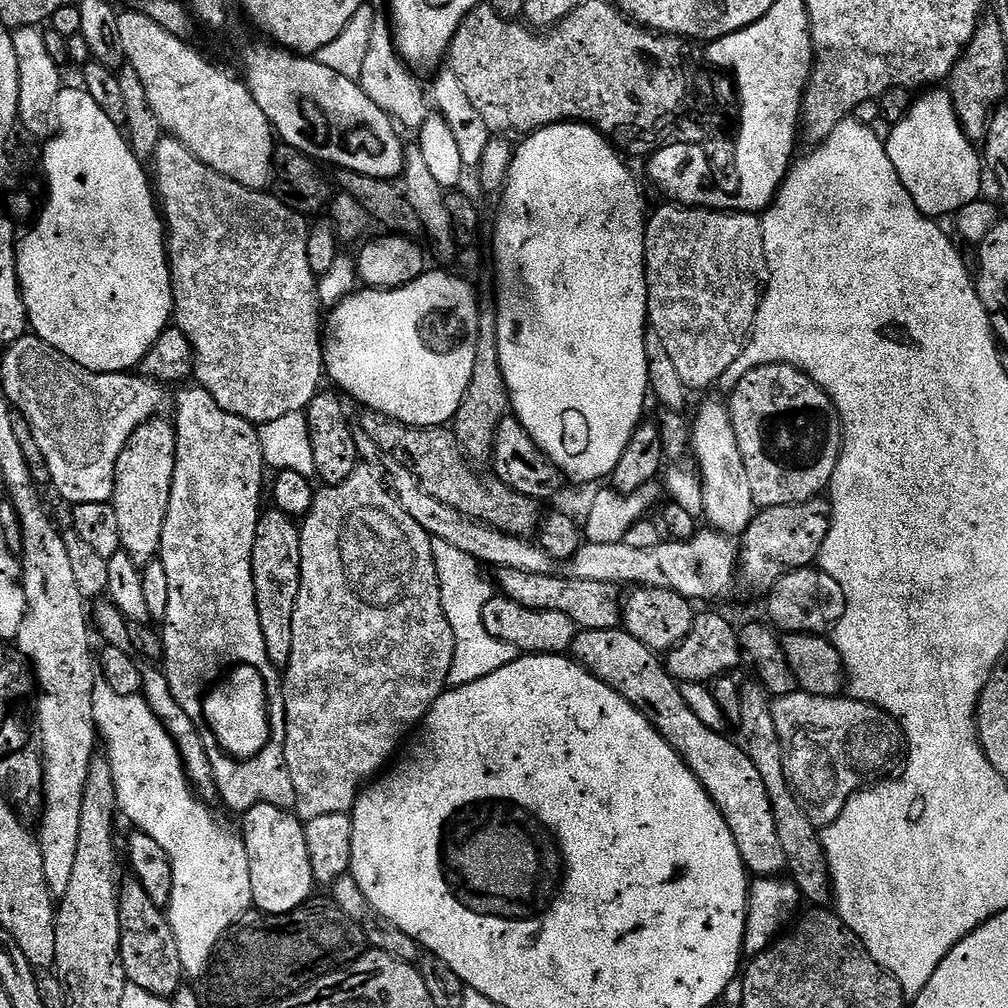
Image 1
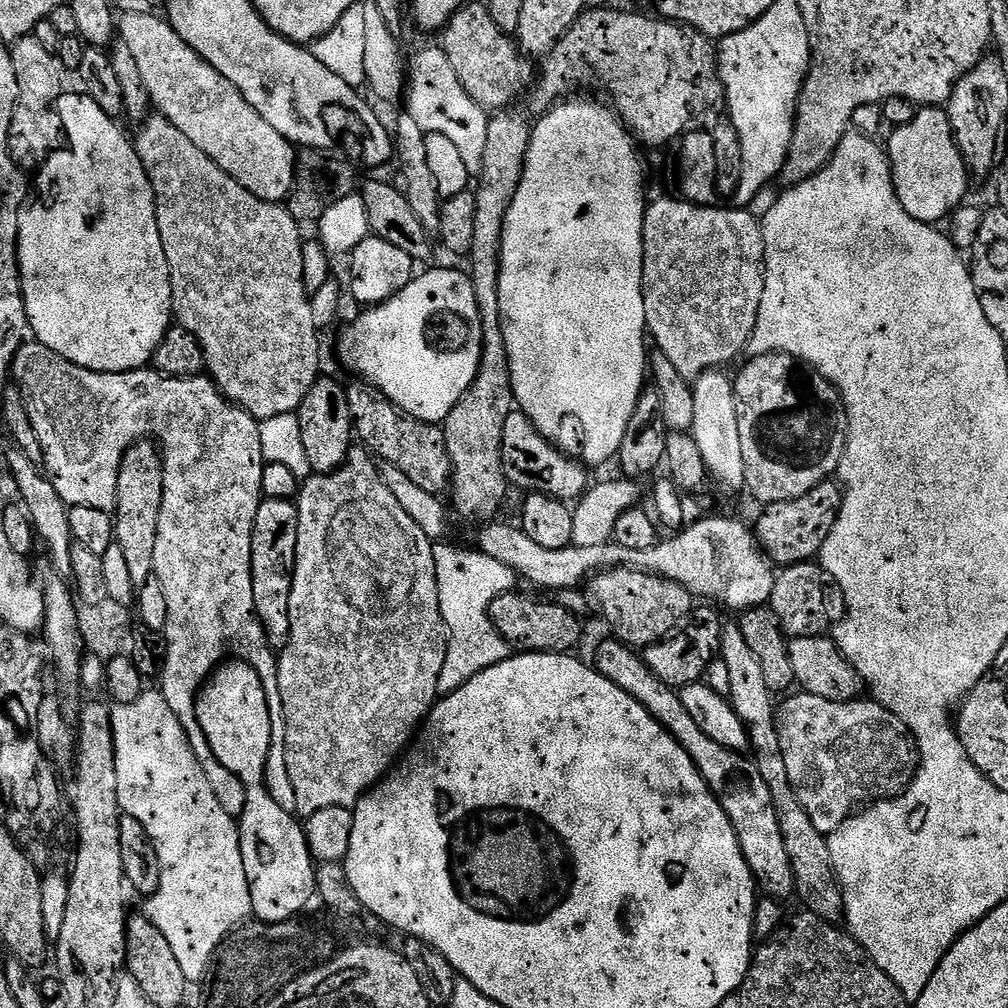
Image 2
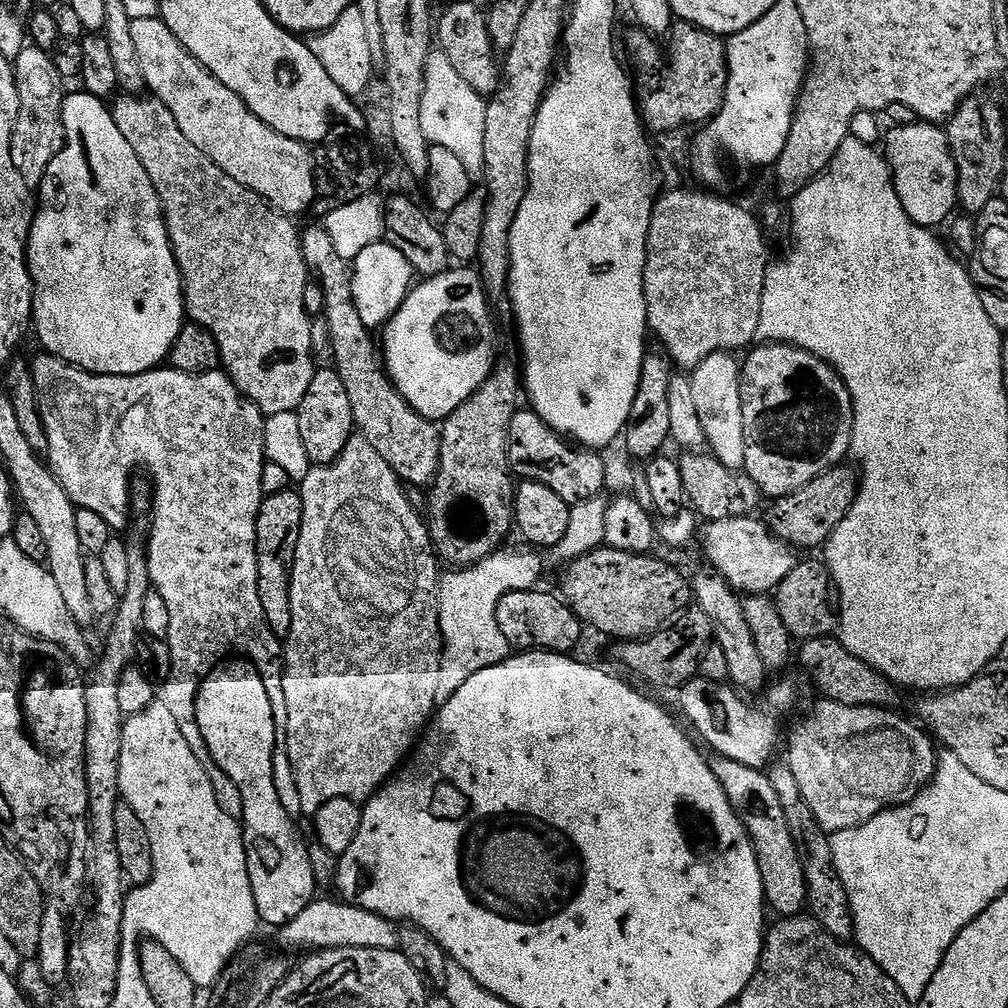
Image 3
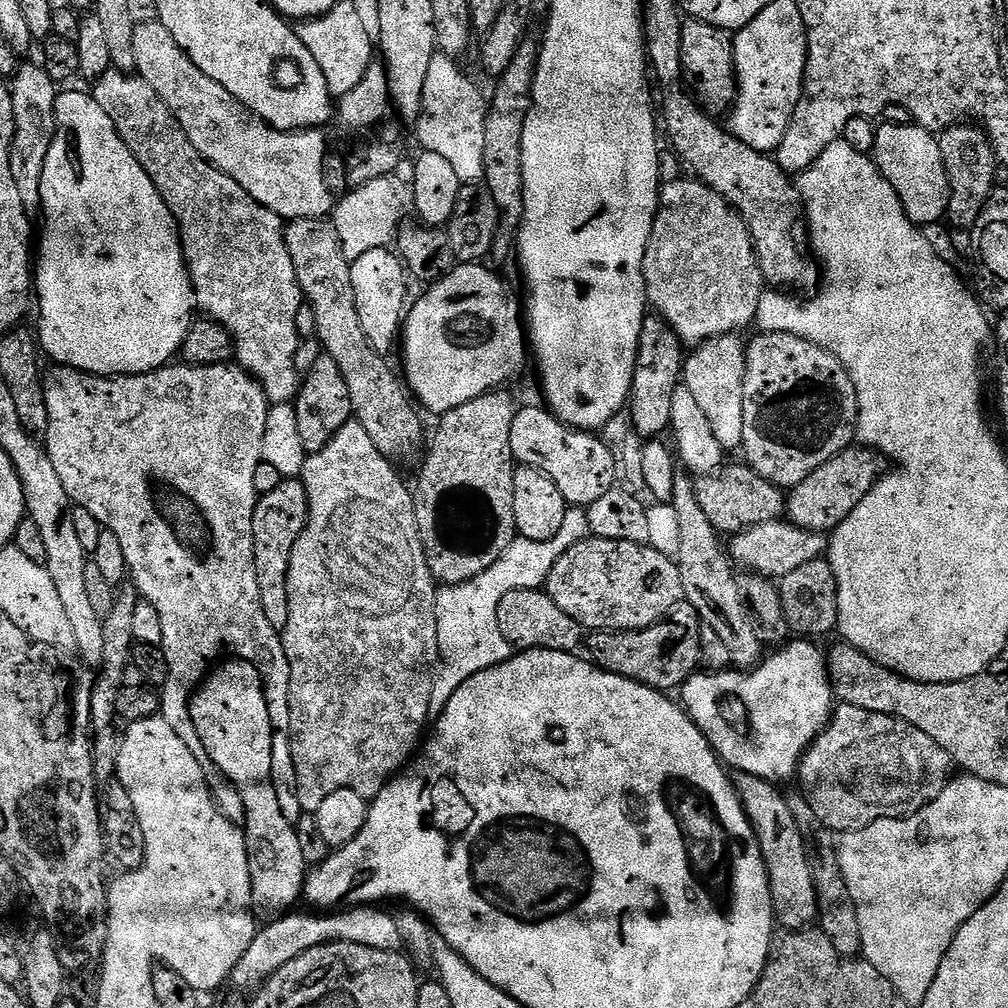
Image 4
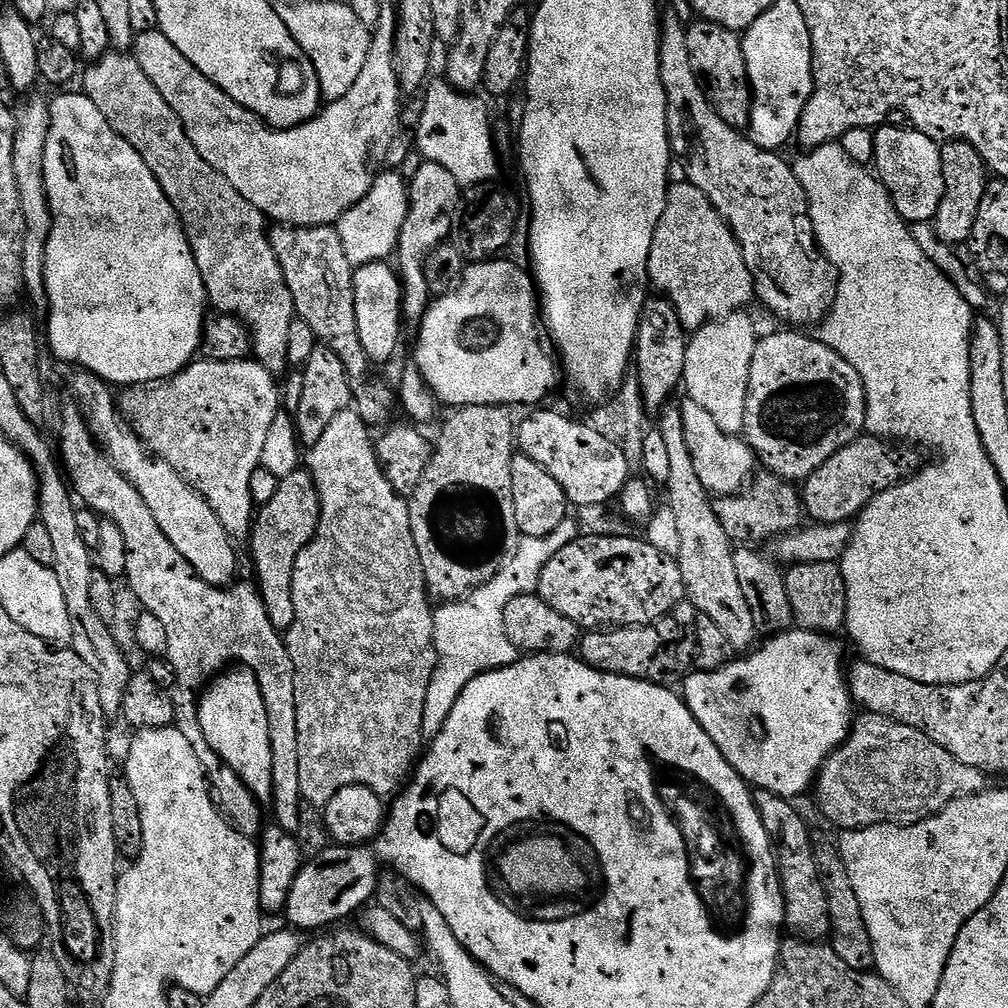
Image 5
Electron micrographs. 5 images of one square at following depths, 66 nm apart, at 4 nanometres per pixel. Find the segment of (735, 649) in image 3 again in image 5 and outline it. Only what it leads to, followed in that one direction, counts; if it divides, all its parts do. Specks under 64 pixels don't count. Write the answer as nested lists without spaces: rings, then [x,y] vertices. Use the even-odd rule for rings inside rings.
[[[674,474],[666,483],[666,490],[666,507],[674,512],[678,525],[680,547],[675,557],[682,570],[686,599],[694,605],[699,615],[711,618],[718,625],[726,642],[730,642],[733,653],[747,653],[757,643],[758,633],[750,605],[738,582],[734,566],[734,543],[726,536],[715,514],[713,497],[706,486],[702,486],[702,481],[691,474]]]

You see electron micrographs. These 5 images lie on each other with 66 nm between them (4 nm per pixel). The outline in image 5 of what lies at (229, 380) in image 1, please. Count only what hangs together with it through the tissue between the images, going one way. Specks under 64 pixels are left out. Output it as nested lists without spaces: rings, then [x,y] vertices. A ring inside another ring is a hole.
[[[109,50],[89,68],[92,69],[82,76],[84,95],[90,98],[90,102],[94,102],[94,106],[98,106],[98,110],[102,110],[102,118],[110,122],[115,132],[130,142],[138,154],[142,154],[142,162],[150,166],[150,174],[158,178],[166,198],[170,198],[184,224],[184,233],[188,236],[194,262],[198,262],[198,274],[202,274],[209,305],[215,311],[236,316],[243,322],[250,333],[251,355],[262,367],[274,374],[287,373],[290,368],[287,356],[290,324],[296,319],[295,308],[290,286],[286,286],[282,266],[274,252],[270,224],[264,213],[246,202],[246,198],[242,198],[242,194],[238,194],[238,190],[234,190],[234,186],[230,186],[230,182],[226,182],[226,178],[222,178],[222,174],[218,174],[218,170],[214,170],[214,166],[210,166],[210,162],[198,154],[198,150],[194,150],[194,142],[190,142],[178,114],[174,114],[170,102],[158,94],[158,86],[146,78],[146,70],[138,66],[135,55]]]

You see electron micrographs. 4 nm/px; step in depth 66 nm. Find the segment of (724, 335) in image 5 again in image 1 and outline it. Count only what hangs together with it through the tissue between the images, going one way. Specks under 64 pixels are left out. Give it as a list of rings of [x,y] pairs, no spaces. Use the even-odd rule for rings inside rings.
[[[727,403],[708,404],[691,421],[691,455],[700,459],[698,475],[704,484],[703,519],[709,520],[715,531],[733,538],[747,532],[757,511],[754,494],[750,494],[750,478],[746,475],[746,462],[742,450],[738,450],[738,438],[734,438],[734,426]]]

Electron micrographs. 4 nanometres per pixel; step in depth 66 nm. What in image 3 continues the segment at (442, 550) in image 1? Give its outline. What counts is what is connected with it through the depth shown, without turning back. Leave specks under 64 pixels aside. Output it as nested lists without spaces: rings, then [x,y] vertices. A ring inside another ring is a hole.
[[[501,550],[482,562],[466,568],[448,570],[440,578],[440,629],[444,639],[444,657],[438,670],[437,705],[445,704],[478,670],[498,666],[513,655],[502,630],[498,630],[498,602],[507,592],[531,592],[544,572],[539,551],[508,552]]]

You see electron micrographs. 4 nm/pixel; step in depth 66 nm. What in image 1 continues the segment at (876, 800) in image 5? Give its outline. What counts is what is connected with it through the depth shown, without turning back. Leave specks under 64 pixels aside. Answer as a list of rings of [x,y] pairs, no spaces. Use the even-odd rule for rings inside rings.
[[[797,690],[772,700],[774,726],[778,726],[778,738],[782,742],[784,769],[788,785],[806,810],[806,814],[818,826],[827,826],[842,814],[848,799],[855,794],[887,777],[896,763],[901,763],[906,752],[906,741],[900,724],[874,704],[853,700],[847,695],[815,696]]]

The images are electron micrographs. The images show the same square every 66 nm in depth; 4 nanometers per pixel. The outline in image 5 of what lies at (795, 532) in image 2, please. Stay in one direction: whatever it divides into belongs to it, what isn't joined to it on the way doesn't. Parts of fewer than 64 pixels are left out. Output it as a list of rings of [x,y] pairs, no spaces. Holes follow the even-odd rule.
[[[862,434],[838,454],[826,458],[814,474],[802,484],[803,511],[809,521],[818,524],[847,524],[855,521],[878,494],[894,487],[901,480],[913,475],[921,467],[921,453],[912,446],[880,439],[879,436]]]

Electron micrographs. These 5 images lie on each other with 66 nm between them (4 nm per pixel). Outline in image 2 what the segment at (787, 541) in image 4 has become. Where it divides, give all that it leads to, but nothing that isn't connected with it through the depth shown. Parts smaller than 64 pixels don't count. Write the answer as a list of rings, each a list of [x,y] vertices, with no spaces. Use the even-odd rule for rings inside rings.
[[[705,515],[703,518],[696,521],[694,524],[689,524],[681,531],[677,531],[675,534],[669,535],[669,540],[666,538],[661,539],[659,543],[654,546],[650,546],[649,549],[642,550],[634,550],[627,549],[624,546],[617,544],[615,542],[609,542],[607,544],[603,544],[602,546],[578,546],[577,544],[572,544],[567,548],[563,548],[562,550],[546,550],[546,546],[538,546],[538,542],[534,542],[534,538],[530,538],[530,534],[526,534],[523,528],[517,526],[515,523],[512,524],[500,524],[501,522],[488,522],[483,525],[484,528],[480,533],[476,536],[476,544],[475,547],[482,554],[490,554],[490,558],[498,558],[502,561],[503,564],[508,565],[510,568],[515,568],[517,573],[521,577],[524,576],[529,580],[530,583],[533,584],[536,588],[546,588],[548,590],[554,590],[555,593],[561,593],[567,588],[579,589],[581,587],[580,583],[587,581],[589,578],[596,575],[597,572],[606,569],[606,568],[634,568],[638,572],[649,572],[650,574],[654,574],[655,576],[661,576],[663,580],[669,580],[670,582],[678,582],[683,586],[687,592],[692,593],[693,597],[700,598],[700,596],[705,596],[705,601],[708,602],[716,602],[712,600],[718,600],[720,603],[725,604],[728,608],[738,608],[737,610],[747,610],[751,608],[762,608],[765,607],[771,601],[772,595],[774,594],[774,582],[776,581],[778,572],[774,567],[771,560],[768,559],[768,554],[765,549],[761,548],[760,541],[756,539],[756,533],[753,531],[751,527],[748,528],[743,524],[740,520],[731,520],[728,516],[709,516]]]

